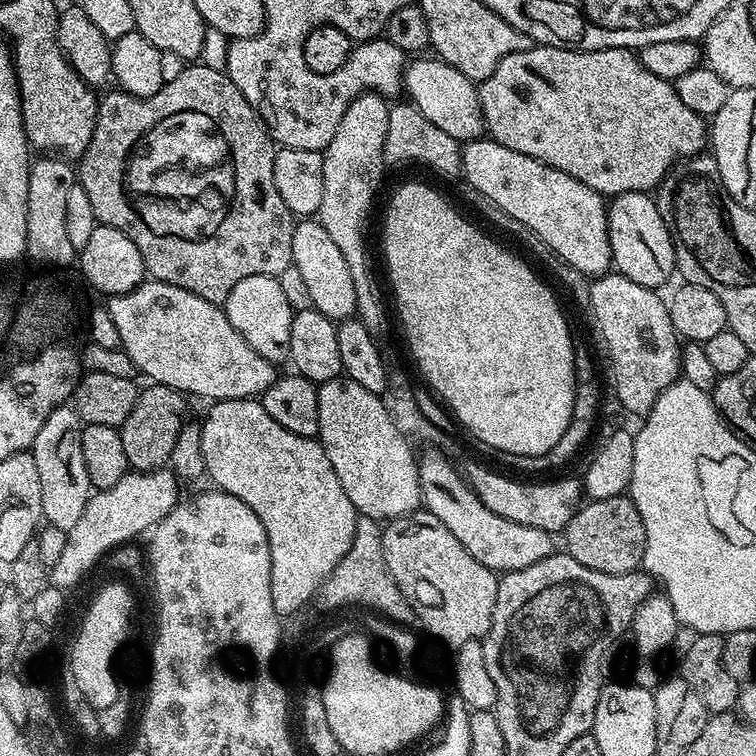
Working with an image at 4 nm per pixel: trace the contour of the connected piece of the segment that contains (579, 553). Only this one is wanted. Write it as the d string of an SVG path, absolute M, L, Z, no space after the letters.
M628 494L581 503L565 526L562 539L567 555L582 562L582 566L590 566L590 570L602 570L602 574L635 572L644 562L646 526Z

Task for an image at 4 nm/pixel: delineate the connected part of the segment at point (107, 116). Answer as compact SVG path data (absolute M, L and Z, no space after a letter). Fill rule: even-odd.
M199 62L189 63L176 77L165 79L158 94L153 96L135 96L129 92L113 90L105 91L99 97L94 122L94 134L90 138L90 146L80 155L78 161L78 183L90 197L90 207L96 215L97 224L114 226L114 230L122 230L134 246L138 246L138 254L142 254L145 273L153 280L170 283L182 290L190 290L190 294L198 294L198 298L206 298L206 302L223 305L224 299L242 282L242 278L251 276L279 277L282 270L292 267L292 242L296 229L292 211L282 202L282 194L278 194L278 186L274 186L274 158L277 145L263 120L246 102L242 90L234 86L227 71L210 70L210 66Z

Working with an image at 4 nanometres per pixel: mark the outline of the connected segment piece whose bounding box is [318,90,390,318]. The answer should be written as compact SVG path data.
M364 91L350 106L346 106L346 114L342 114L342 122L334 130L334 136L322 151L322 206L318 219L326 226L330 239L342 250L342 258L346 258L346 266L350 268L350 278L354 280L356 295L356 311L361 317L376 316L380 312L380 304L376 301L376 288L372 285L372 272L368 269L368 252L364 249L364 223L368 220L368 211L372 208L372 199L380 188L380 179L384 176L386 161L384 143L386 142L386 126L388 125L389 101L377 92Z

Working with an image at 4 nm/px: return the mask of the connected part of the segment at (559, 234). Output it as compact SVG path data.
M491 138L467 141L460 154L460 166L463 179L468 179L468 184L474 191L481 192L510 219L529 228L564 266L578 270L589 278L603 276L613 267L608 233L608 204L605 197L590 190L590 186L578 182L578 178L570 178L570 174L562 174L562 170L554 170L554 166L546 166L533 156L518 154L518 150L510 150L510 146L502 146Z

